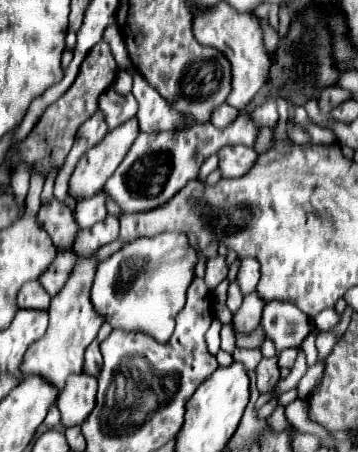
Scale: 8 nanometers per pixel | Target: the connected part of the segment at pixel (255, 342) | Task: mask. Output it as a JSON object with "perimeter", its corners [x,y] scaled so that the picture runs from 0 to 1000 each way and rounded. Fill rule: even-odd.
{"perimeter":[[[715,721],[698,739],[670,739],[659,735],[659,770],[726,770],[737,757],[737,730],[726,721]]]}

